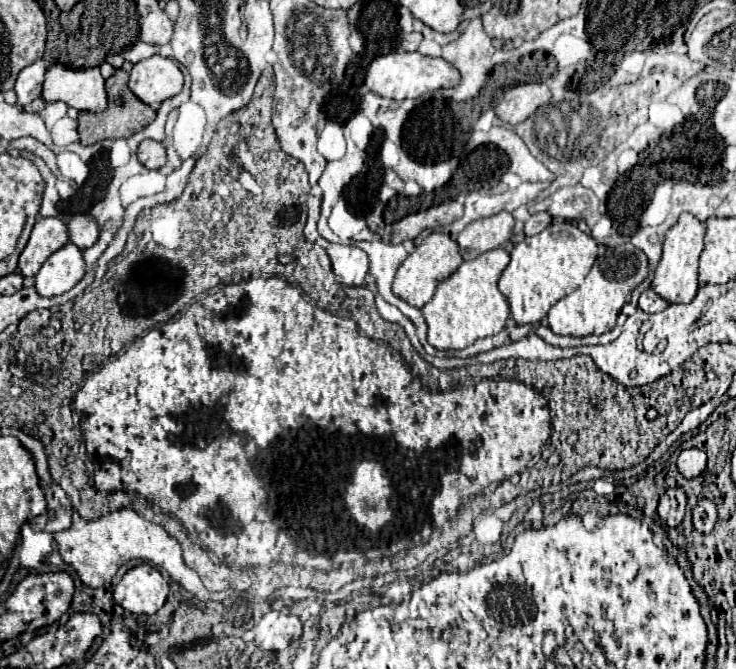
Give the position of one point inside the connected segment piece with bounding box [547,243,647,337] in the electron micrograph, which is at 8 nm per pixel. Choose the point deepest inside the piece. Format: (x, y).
(591, 310)

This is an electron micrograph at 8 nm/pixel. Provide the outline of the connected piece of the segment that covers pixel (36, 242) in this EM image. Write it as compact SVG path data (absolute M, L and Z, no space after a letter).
M39 217L19 257L19 273L23 277L35 277L45 259L67 243L67 227L61 219Z

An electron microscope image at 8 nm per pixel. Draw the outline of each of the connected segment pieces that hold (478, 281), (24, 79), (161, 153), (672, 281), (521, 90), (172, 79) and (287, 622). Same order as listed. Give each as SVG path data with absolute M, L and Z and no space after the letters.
M491 249L473 261L463 261L459 269L437 285L437 291L421 313L427 323L427 341L435 349L465 349L477 339L499 333L509 319L507 299L497 289L497 279L509 263L505 249Z
M43 59L33 61L33 65L27 65L15 83L15 93L17 93L17 103L19 105L27 105L31 103L35 97L41 95L41 87L43 87L43 77L45 77L47 65Z
M145 139L139 149L137 149L137 159L139 163L143 163L147 169L159 169L165 165L167 157L165 157L165 147L159 141L153 139Z
M681 213L679 221L667 231L665 235L665 241L663 241L663 255L661 255L661 261L655 269L655 277L653 277L653 283L651 283L651 289L663 297L665 301L669 303L689 303L697 289L699 289L699 283L697 283L697 261L699 261L699 255L703 251L703 235L705 235L705 225L695 219L691 213Z
M545 83L515 85L505 91L501 103L495 107L495 115L507 125L517 125L531 117L537 111L537 107L541 107L549 99L551 93Z
M153 55L133 65L129 73L129 89L145 105L159 107L165 99L175 97L183 87L183 75L175 61Z
M273 609L255 625L255 645L265 651L279 651L299 639L301 631L303 623L295 613L285 615L283 611Z

